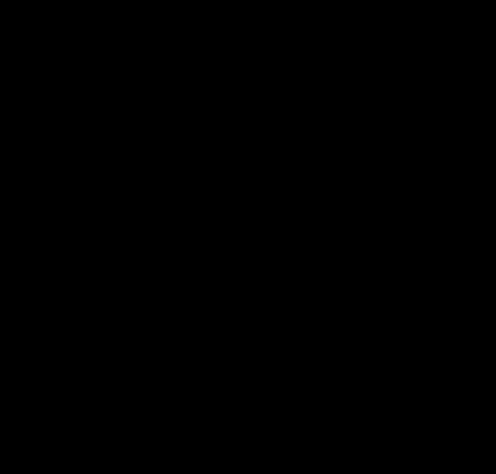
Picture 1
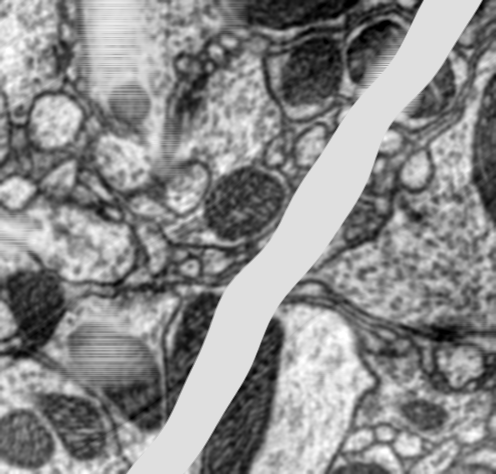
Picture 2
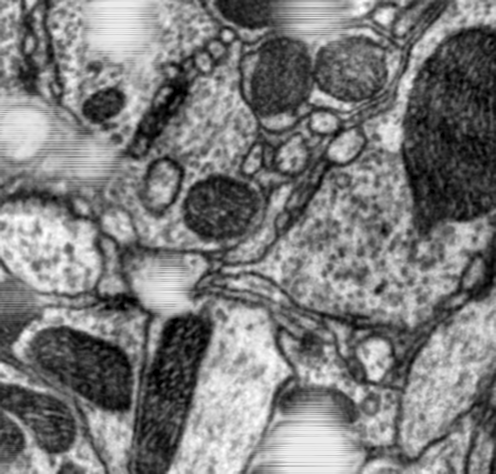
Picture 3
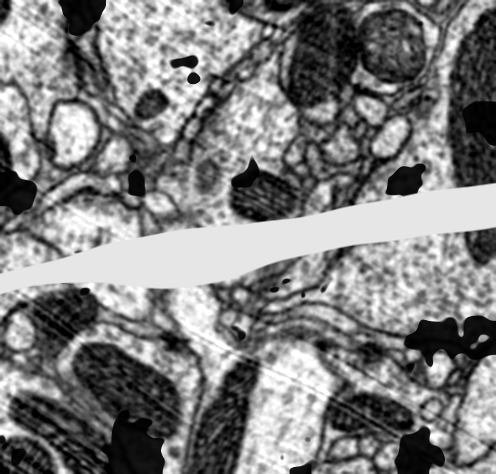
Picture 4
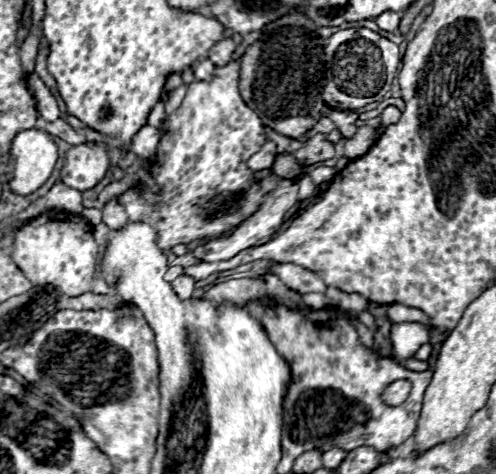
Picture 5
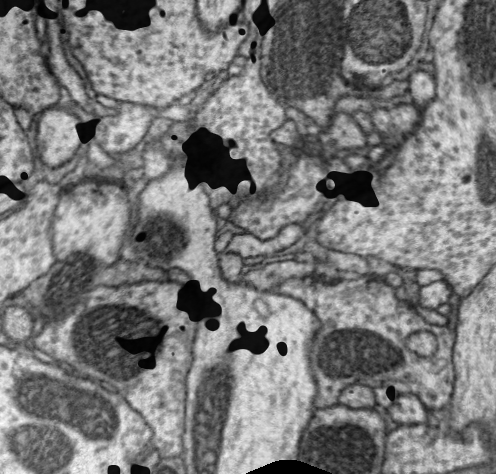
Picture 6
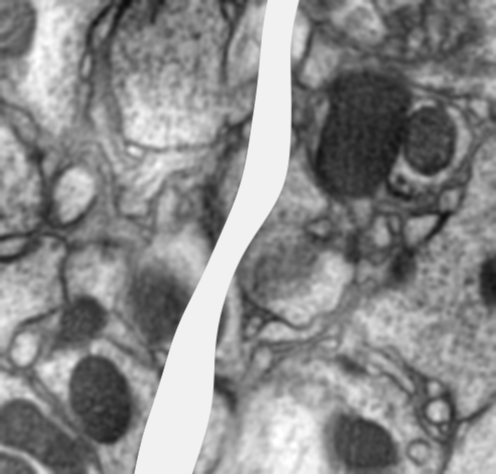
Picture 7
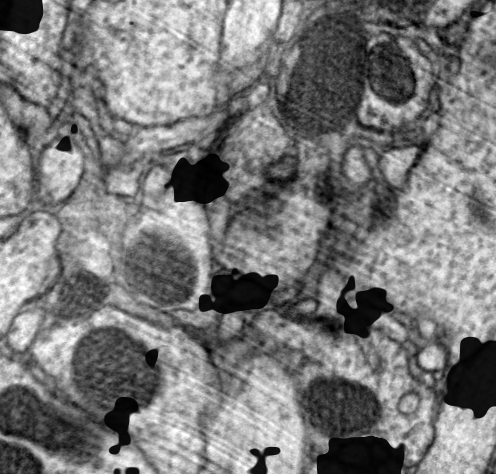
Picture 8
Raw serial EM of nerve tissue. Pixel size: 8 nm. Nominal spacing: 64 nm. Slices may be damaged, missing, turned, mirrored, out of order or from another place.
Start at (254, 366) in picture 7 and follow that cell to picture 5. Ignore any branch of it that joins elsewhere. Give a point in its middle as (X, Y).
(183, 285)

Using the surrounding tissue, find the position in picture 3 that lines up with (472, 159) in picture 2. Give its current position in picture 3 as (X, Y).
(404, 134)

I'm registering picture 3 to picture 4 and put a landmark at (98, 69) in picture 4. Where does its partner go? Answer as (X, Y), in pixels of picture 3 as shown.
(47, 78)

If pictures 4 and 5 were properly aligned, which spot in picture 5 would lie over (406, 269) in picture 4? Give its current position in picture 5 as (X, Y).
(371, 220)

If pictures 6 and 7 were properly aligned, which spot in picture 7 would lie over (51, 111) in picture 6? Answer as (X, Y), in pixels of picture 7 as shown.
(77, 162)

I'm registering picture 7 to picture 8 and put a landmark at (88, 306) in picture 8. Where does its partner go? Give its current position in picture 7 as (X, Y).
(87, 332)

